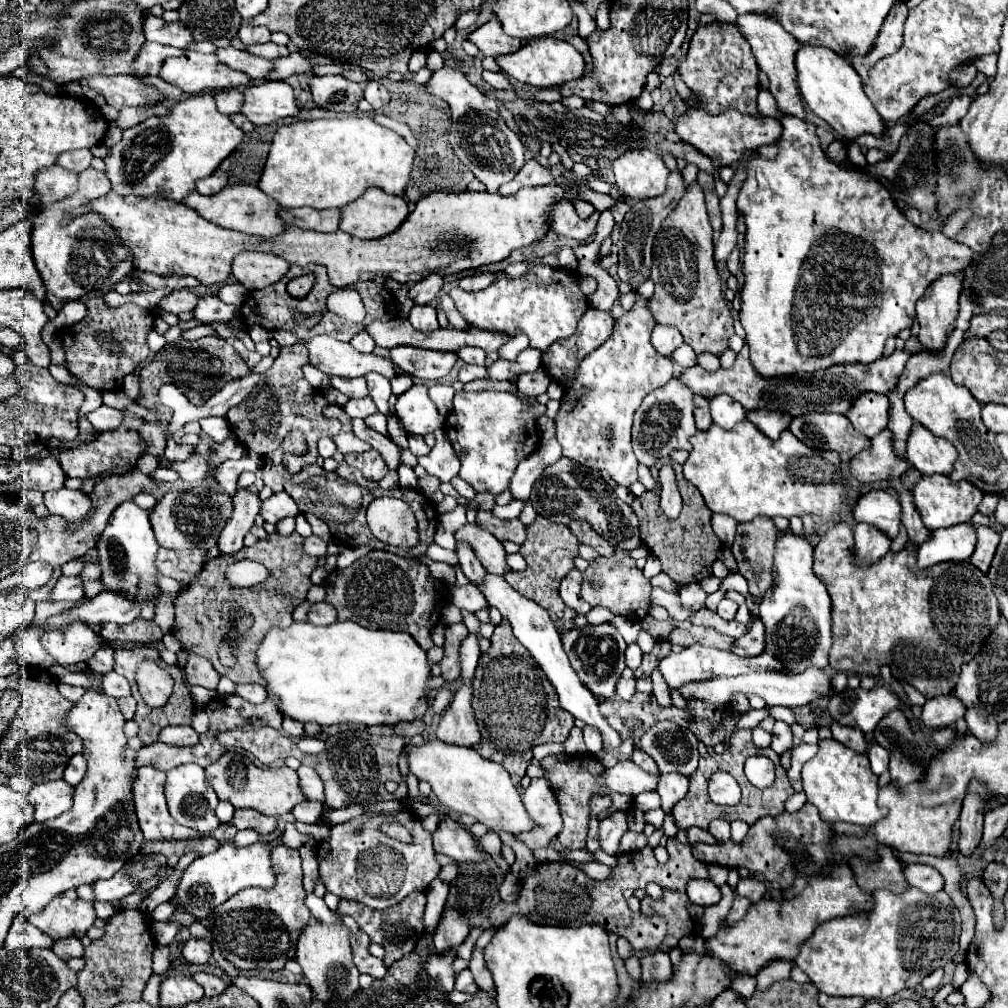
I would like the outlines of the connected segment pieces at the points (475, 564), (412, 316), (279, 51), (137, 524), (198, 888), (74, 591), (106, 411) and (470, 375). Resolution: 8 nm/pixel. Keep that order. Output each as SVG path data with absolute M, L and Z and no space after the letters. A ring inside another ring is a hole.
M457 545L455 551L457 551L461 569L463 569L463 573L467 575L467 579L469 579L473 585L479 585L479 583L481 583L481 577L483 577L487 571L485 571L485 567L479 563L479 559L477 559L475 553L471 551L471 547L467 547L467 545Z
M431 305L413 307L407 319L409 319L409 323L411 323L417 331L423 331L423 333L429 333L429 331L439 329L437 313L435 313L435 307L431 307Z
M265 43L265 45L245 45L245 51L257 57L265 57L265 59L277 59L277 57L285 57L289 55L287 47L275 45L275 43Z
M133 501L121 503L101 533L97 541L97 563L101 567L101 583L105 591L127 595L129 599L139 603L139 619L151 621L155 617L157 601L161 599L163 591L157 583L159 571L155 565L159 543L153 535L151 523L149 523L149 511L137 507Z
M231 841L221 845L217 851L203 855L195 859L183 873L181 883L177 887L175 897L171 899L171 905L175 901L183 903L191 915L197 919L205 919L213 913L215 907L225 903L229 897L239 893L241 889L247 887L261 887L261 889L271 889L275 883L275 871L271 863L271 843L253 843L247 847L239 847Z
M61 577L49 595L49 601L77 603L81 599L83 599L83 585L81 585L79 577Z
M101 405L97 411L89 413L87 419L89 419L89 423L91 423L97 431L107 431L107 429L115 429L115 427L121 425L123 413L117 411L117 409L111 409L111 407Z
M463 365L459 369L459 379L463 383L469 383L473 379L483 379L485 377L485 367L473 367L473 365Z

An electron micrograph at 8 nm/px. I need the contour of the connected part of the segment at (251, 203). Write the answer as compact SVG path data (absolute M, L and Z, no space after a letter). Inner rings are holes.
M255 185L225 187L223 191L219 191L217 195L211 195L211 197L203 197L203 195L197 195L197 191L193 191L187 195L187 199L183 203L187 207L193 207L195 211L199 211L205 219L209 219L221 227L241 231L241 233L273 237L273 235L279 235L283 229L283 219L277 215L279 203L275 203L269 195L265 195Z

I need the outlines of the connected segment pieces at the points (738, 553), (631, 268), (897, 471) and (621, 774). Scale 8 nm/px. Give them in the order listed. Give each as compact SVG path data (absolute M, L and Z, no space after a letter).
M757 517L737 525L735 543L731 547L739 573L749 581L749 593L757 599L773 587L773 551L779 537L769 517Z
M679 169L669 173L667 179L667 193L661 197L653 197L653 199L645 199L645 201L637 201L631 205L631 211L625 215L623 223L621 223L621 231L619 231L619 277L621 281L633 285L633 291L637 291L637 287L649 279L649 269L651 269L651 249L653 249L653 239L655 233L661 227L661 221L675 209L675 205L679 203L679 199L685 193L685 181Z
M885 428L873 439L869 451L851 459L851 473L863 483L897 479L909 471L909 461L893 451L893 433Z
M619 763L611 769L603 769L597 775L597 785L607 787L609 791L623 793L623 795L639 795L643 791L653 791L657 787L659 777L645 773L635 763Z

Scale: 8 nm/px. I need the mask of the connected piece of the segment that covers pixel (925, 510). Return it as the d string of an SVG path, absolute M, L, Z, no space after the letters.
M923 475L913 485L913 499L915 507L921 513L921 519L927 529L941 529L941 527L953 527L959 523L967 523L975 513L983 499L983 491L973 487L967 481L953 481L947 475Z

